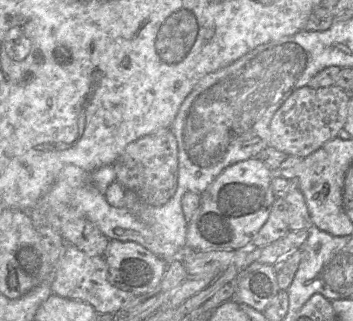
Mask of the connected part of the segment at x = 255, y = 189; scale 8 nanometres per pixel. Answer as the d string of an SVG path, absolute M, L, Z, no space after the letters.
M250 158L227 167L200 195L200 205L192 218L188 221L187 234L186 234L186 247L196 251L243 251L252 247L252 241L258 231L267 221L272 209L272 205L276 199L271 189L271 180L274 172L271 171L266 165L257 158Z

